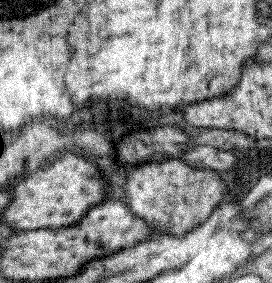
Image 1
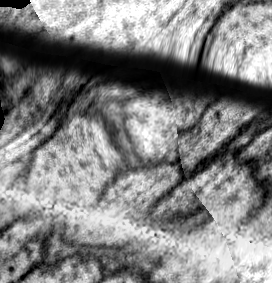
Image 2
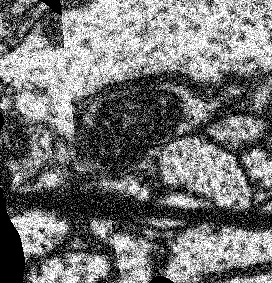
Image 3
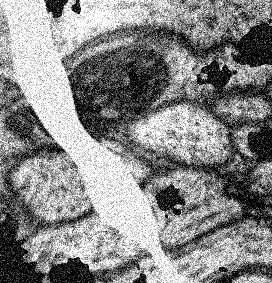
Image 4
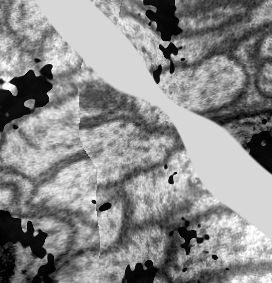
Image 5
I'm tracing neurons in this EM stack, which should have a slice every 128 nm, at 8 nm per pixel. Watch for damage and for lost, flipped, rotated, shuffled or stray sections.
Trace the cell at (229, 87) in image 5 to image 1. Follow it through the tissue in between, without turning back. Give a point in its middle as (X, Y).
(171, 195)

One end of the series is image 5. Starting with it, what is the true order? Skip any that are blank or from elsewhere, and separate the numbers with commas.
5, 4, 3, 2, 1

